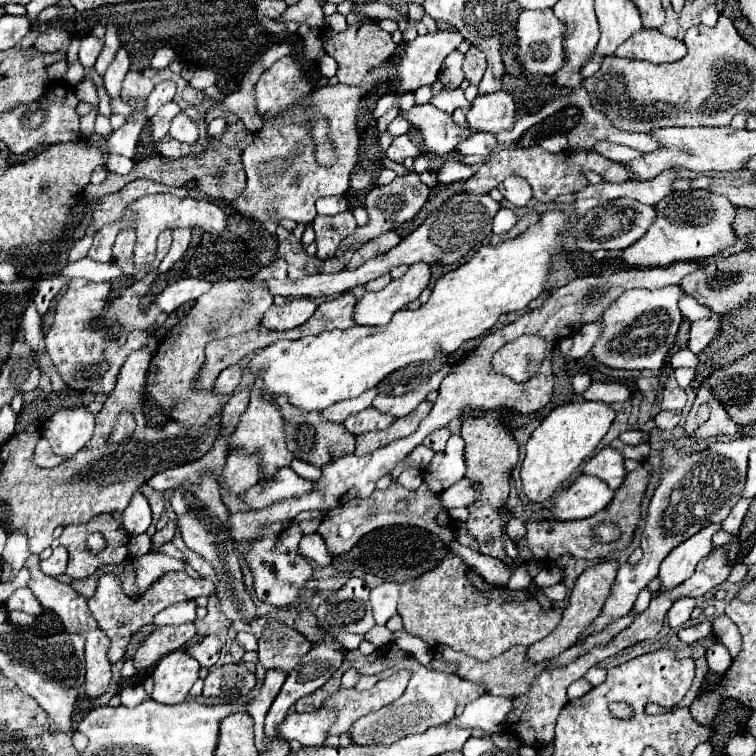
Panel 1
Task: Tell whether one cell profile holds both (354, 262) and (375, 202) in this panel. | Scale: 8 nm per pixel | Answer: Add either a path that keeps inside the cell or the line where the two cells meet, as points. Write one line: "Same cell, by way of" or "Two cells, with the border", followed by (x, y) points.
Two cells, with the border (358, 246), (365, 244), (366, 242), (370, 242), (370, 240), (378, 238), (378, 236), (381, 236), (382, 234), (389, 232), (390, 230), (396, 230)

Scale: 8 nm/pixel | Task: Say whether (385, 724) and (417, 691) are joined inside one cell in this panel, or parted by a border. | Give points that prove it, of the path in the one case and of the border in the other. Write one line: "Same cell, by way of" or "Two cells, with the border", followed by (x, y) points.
Same cell, by way of (397, 704)

